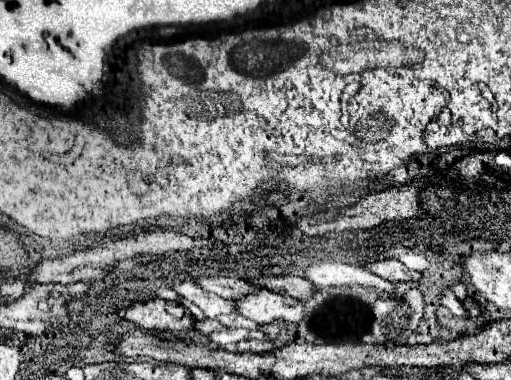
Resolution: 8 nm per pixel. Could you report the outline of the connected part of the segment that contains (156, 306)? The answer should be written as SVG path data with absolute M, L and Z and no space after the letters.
M150 299L150 301L136 301L126 309L118 309L116 315L120 319L132 321L138 327L158 329L158 331L182 331L192 327L192 315L188 309L178 305L176 301L164 299Z

